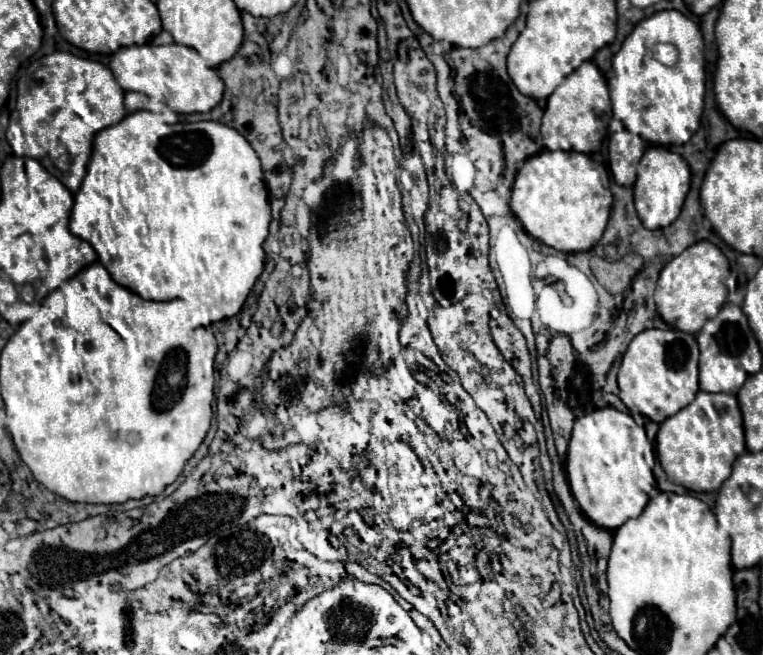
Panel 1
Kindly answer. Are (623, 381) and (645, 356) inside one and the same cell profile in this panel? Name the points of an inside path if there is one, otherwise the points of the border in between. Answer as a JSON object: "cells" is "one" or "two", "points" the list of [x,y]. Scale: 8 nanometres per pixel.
{"cells":"one","points":[[633,366]]}

